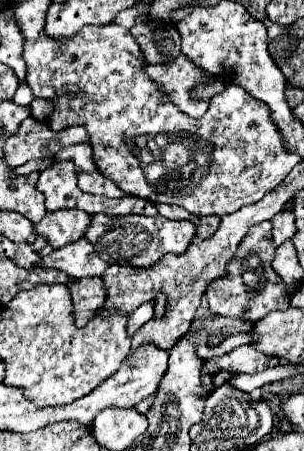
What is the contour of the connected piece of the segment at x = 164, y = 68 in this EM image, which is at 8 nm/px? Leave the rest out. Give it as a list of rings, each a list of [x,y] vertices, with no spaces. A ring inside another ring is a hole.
[[[180,55],[168,65],[154,65],[146,69],[146,75],[162,93],[170,97],[170,103],[174,103],[188,117],[200,119],[206,113],[208,101],[190,101],[190,85],[206,77],[206,73],[204,69],[198,69],[198,65],[186,61],[186,57]]]

